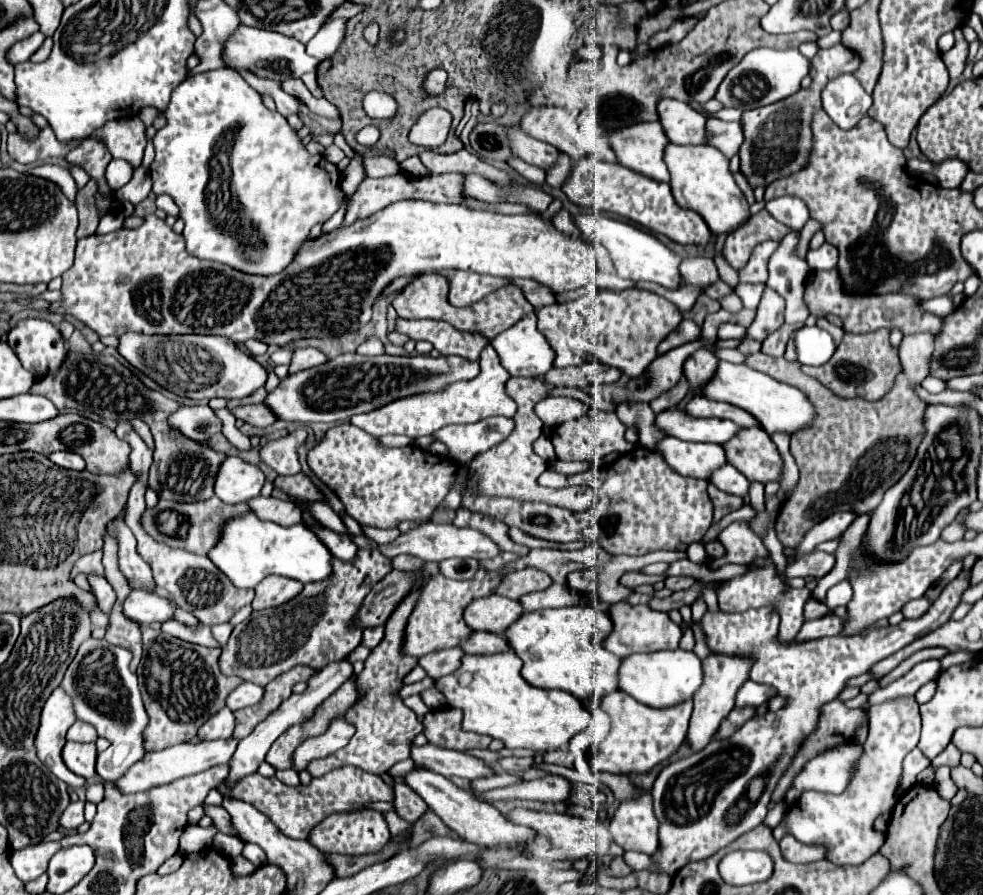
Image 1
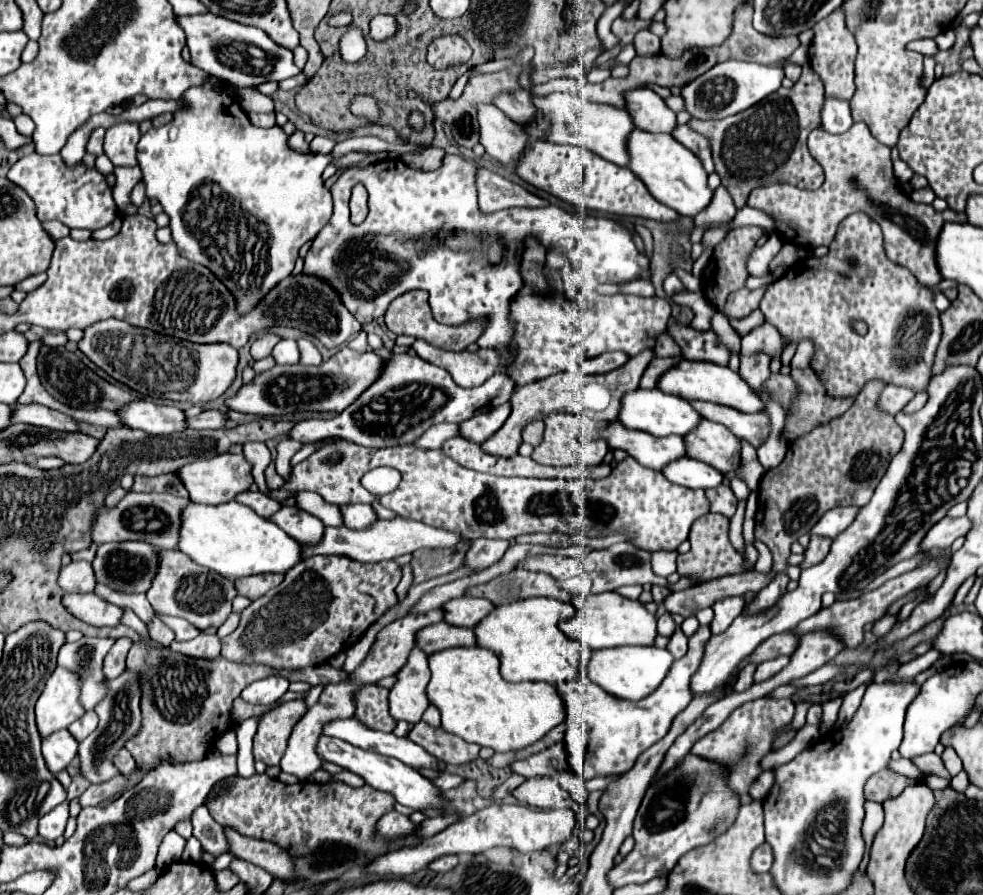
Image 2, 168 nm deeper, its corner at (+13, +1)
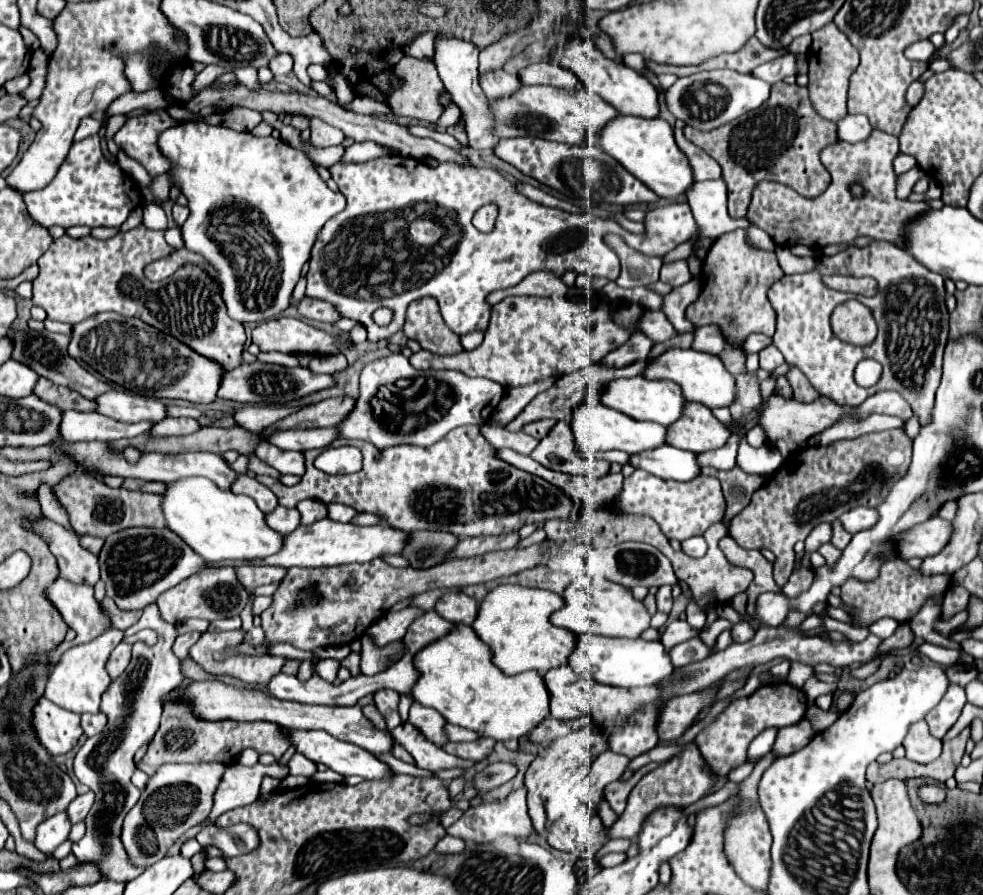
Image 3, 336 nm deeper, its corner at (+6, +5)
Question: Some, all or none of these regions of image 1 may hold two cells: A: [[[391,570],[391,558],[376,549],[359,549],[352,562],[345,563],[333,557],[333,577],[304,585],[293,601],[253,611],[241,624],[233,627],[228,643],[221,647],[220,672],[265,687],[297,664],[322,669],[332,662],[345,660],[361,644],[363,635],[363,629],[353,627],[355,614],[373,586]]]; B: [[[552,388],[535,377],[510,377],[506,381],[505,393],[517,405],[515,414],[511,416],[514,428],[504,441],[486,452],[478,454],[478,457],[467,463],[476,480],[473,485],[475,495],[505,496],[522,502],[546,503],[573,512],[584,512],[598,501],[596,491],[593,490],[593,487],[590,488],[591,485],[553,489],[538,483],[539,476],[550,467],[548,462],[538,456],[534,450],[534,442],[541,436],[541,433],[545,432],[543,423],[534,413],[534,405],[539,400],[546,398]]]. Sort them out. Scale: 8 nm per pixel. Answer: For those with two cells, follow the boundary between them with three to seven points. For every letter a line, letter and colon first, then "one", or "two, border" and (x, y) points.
A: one
B: one

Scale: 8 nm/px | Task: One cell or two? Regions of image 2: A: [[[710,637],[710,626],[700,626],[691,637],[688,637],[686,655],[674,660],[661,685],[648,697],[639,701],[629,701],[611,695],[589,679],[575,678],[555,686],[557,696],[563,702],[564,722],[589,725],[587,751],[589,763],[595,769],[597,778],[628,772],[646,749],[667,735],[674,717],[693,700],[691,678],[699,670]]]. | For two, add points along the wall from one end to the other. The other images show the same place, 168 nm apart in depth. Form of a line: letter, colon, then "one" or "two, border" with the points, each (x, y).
A: one

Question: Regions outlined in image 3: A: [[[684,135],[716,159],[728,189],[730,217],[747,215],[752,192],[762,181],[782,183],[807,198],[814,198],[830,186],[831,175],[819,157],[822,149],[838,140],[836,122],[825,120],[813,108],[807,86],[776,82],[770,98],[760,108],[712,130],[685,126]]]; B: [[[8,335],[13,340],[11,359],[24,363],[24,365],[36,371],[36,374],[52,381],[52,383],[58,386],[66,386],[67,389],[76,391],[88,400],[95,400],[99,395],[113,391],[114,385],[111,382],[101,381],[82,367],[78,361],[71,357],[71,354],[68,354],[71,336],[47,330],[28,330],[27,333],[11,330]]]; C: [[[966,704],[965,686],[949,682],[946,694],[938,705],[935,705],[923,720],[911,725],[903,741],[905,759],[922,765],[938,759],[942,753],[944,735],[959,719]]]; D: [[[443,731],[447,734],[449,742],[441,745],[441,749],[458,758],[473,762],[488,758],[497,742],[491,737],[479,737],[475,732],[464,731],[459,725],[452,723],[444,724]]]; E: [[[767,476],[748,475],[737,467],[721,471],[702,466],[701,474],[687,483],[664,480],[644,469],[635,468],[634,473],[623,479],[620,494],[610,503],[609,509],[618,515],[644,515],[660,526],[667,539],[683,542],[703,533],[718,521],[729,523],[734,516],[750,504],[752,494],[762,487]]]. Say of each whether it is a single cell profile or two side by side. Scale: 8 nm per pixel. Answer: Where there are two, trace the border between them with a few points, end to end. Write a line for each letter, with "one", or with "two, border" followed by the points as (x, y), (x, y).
A: one
B: one
C: two, border (923, 719), (927, 724), (928, 731), (935, 738), (941, 740)
D: two, border (479, 737), (470, 741), (449, 742)
E: two, border (701, 474), (713, 476), (720, 483), (721, 493), (725, 502), (723, 519)

